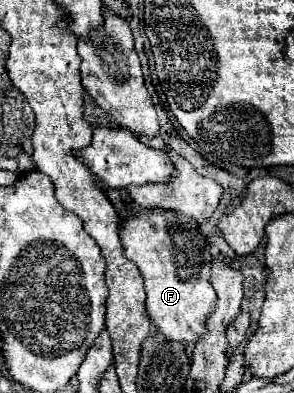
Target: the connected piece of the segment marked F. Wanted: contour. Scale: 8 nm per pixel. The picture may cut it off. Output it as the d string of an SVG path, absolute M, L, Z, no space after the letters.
M141 210L137 220L121 224L121 238L125 254L133 260L145 278L147 290L147 314L155 328L169 340L183 340L183 344L195 344L199 336L207 334L205 316L213 310L215 292L209 284L209 262L213 250L205 236L193 224L177 216L177 212L153 212Z

